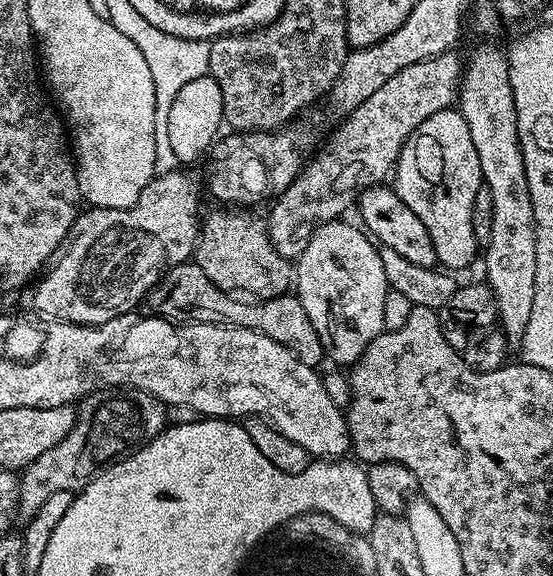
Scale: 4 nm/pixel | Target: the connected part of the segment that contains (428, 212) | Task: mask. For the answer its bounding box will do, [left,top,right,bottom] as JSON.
[392,107,484,269]

